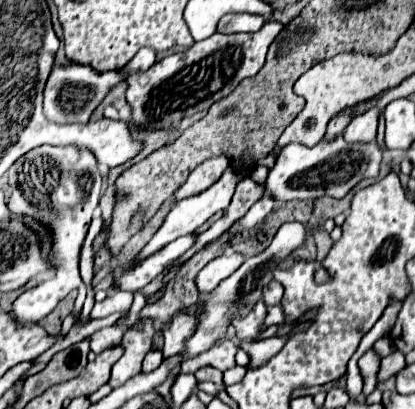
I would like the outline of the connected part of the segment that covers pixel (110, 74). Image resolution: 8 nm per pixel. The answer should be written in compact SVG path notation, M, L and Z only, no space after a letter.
M140 49L128 65L122 69L112 69L106 73L94 71L92 67L80 65L78 61L68 61L66 65L54 63L52 73L44 87L44 115L48 119L90 119L94 109L104 101L110 89L118 83L124 83L132 73L142 73L148 69L148 61L156 61L156 53L152 49Z

